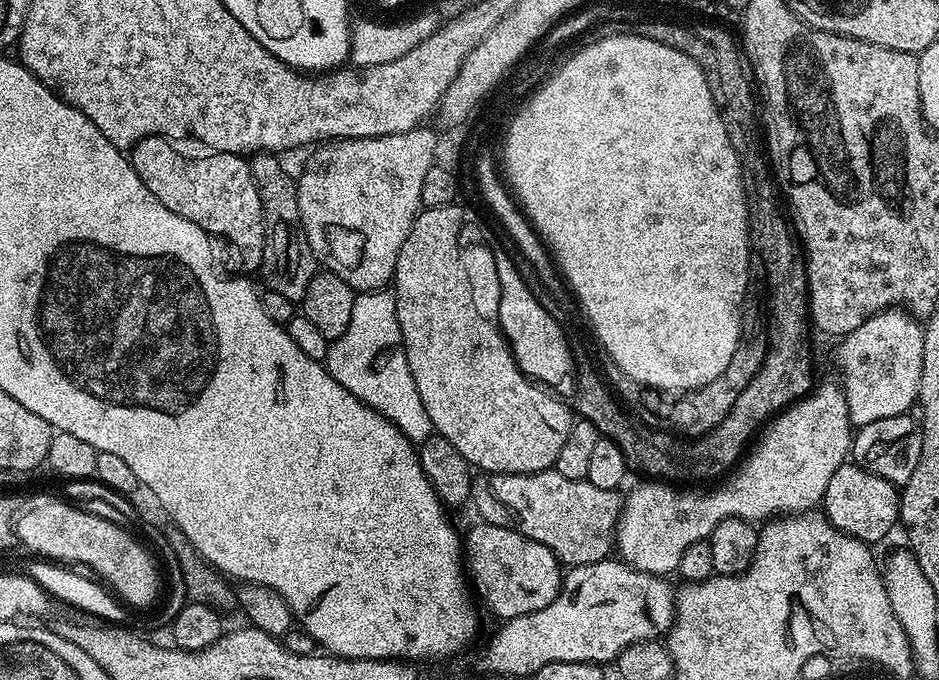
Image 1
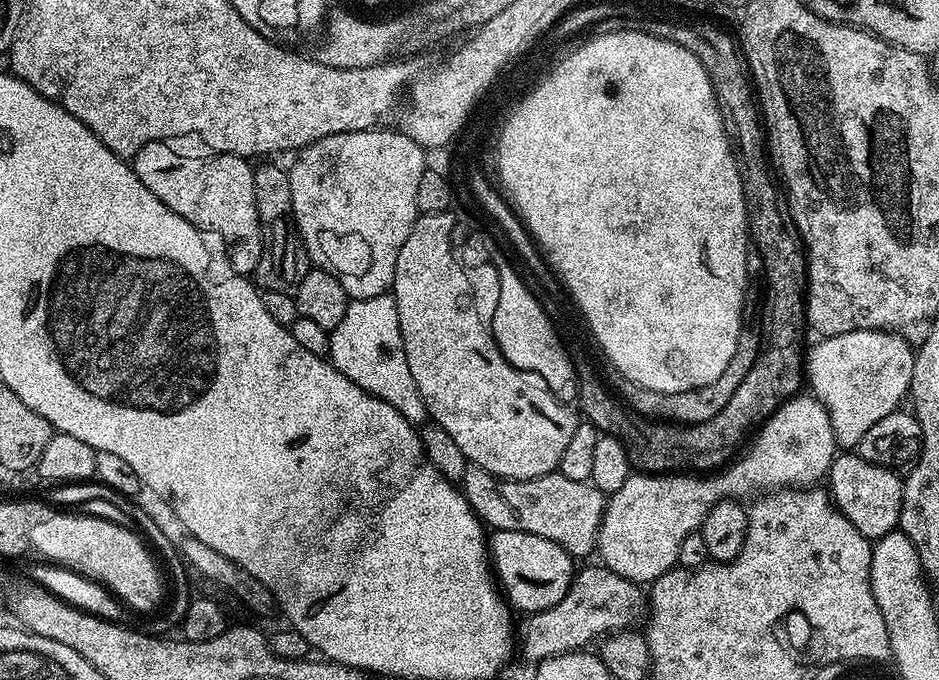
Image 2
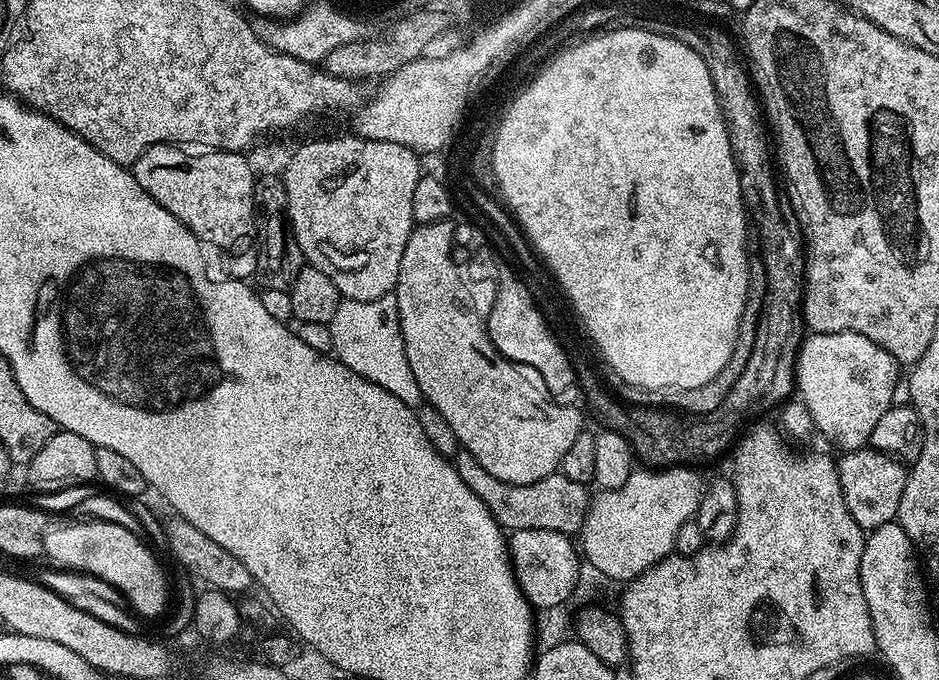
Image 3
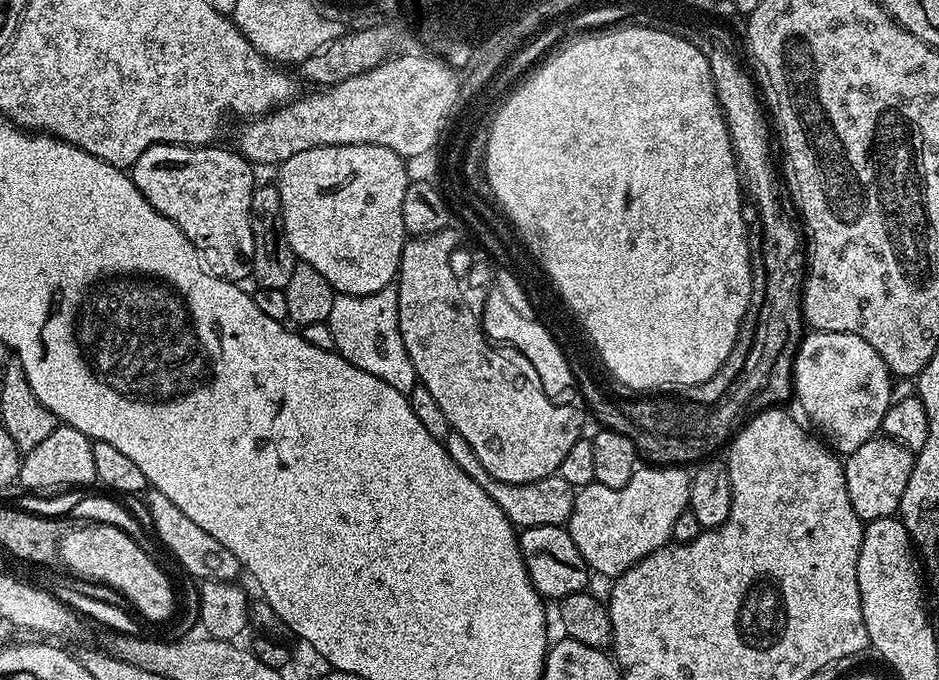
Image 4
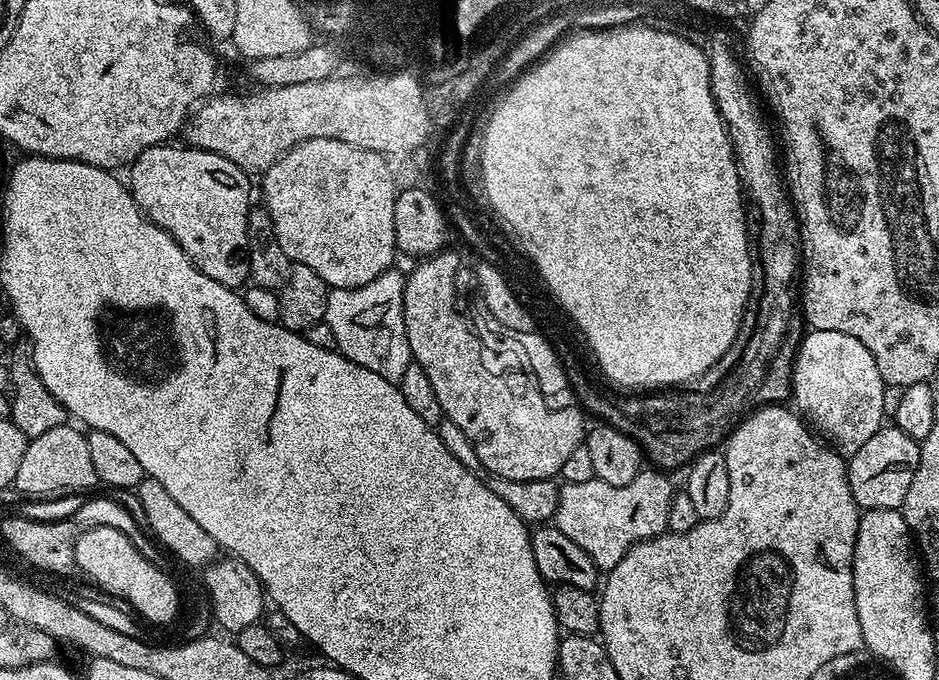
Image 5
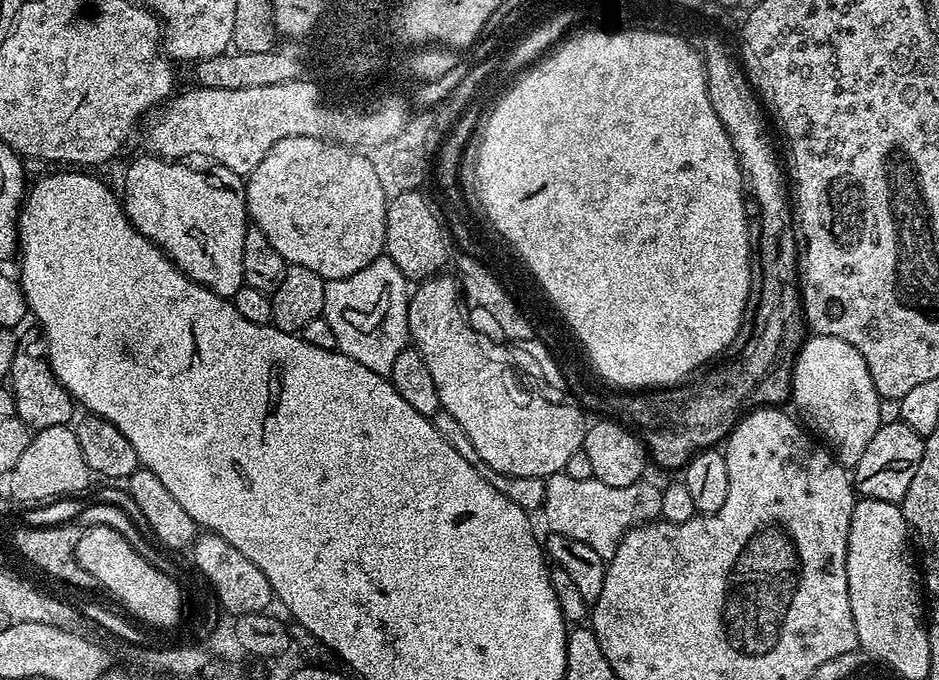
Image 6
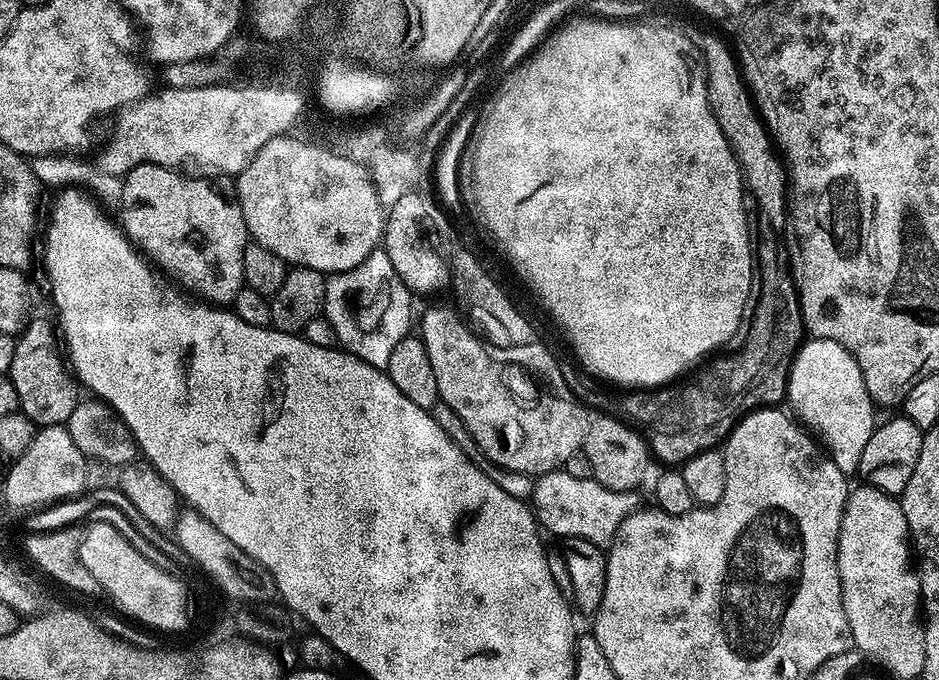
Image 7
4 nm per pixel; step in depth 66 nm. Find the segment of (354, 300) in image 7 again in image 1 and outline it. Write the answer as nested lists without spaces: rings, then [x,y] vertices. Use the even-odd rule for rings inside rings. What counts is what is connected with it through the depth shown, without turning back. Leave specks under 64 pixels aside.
[[[377,290],[357,295],[346,334],[329,343],[326,367],[338,386],[350,390],[354,398],[398,426],[407,440],[419,442],[433,435],[430,414],[426,414],[426,406],[422,406],[418,386],[414,386],[414,374],[410,374],[410,362],[406,362],[396,297],[391,291]]]

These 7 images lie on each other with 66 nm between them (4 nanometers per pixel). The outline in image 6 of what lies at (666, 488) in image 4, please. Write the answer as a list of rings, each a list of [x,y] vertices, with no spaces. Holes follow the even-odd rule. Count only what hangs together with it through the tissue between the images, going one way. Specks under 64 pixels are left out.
[[[563,471],[555,472],[544,480],[544,506],[542,515],[548,523],[548,532],[586,542],[598,550],[605,562],[612,559],[620,540],[633,526],[657,519],[662,506],[661,485],[642,478],[630,486],[606,486],[598,479],[570,478]]]

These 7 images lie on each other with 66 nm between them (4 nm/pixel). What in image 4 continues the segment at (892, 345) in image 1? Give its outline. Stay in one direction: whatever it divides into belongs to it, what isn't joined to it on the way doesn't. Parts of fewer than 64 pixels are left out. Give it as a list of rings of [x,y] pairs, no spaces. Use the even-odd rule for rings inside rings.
[[[812,330],[801,339],[800,348],[796,352],[794,396],[800,399],[805,414],[824,431],[823,439],[837,453],[847,454],[858,450],[862,442],[873,439],[881,431],[886,410],[894,399],[892,383],[894,377],[882,354],[878,354],[878,350],[874,350],[866,338],[858,338],[858,334]]]

